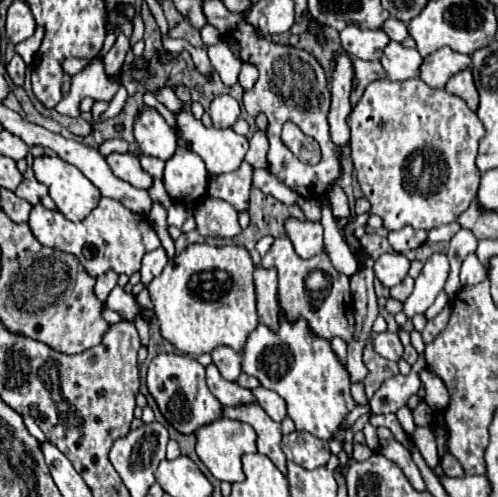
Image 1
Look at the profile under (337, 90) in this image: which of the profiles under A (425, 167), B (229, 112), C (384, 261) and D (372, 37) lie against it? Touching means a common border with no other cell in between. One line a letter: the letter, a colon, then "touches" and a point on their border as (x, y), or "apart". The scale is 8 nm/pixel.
A: touches (348, 124)
B: apart
C: apart
D: touches (347, 52)

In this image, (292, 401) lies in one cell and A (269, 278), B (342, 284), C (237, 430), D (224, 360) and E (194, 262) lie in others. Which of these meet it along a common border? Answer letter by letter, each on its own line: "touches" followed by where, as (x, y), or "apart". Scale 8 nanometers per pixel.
A: touches (268, 326)
B: touches (305, 321)
C: apart
D: touches (241, 362)
E: touches (247, 337)

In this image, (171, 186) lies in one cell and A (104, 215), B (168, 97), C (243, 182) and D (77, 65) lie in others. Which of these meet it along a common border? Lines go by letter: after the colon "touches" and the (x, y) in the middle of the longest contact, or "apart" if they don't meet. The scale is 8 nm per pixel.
A: apart
B: apart
C: touches (207, 186)
D: apart

